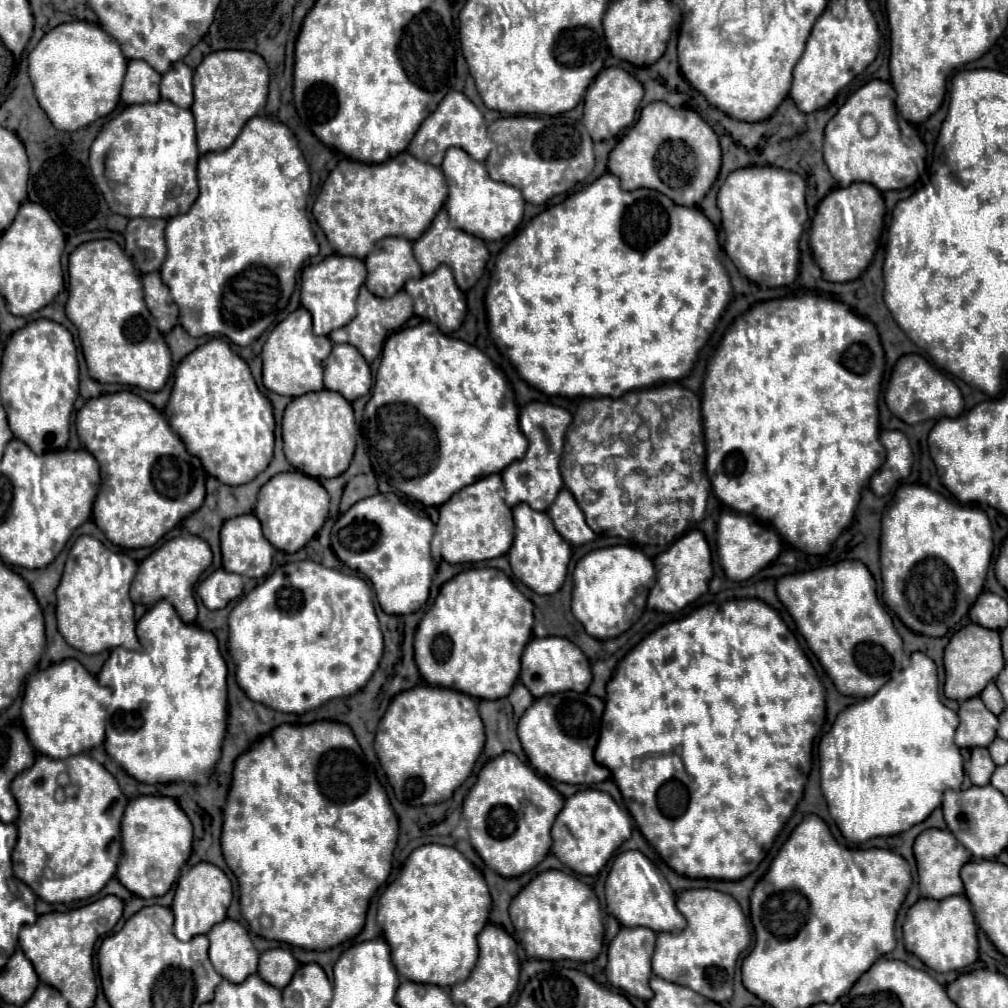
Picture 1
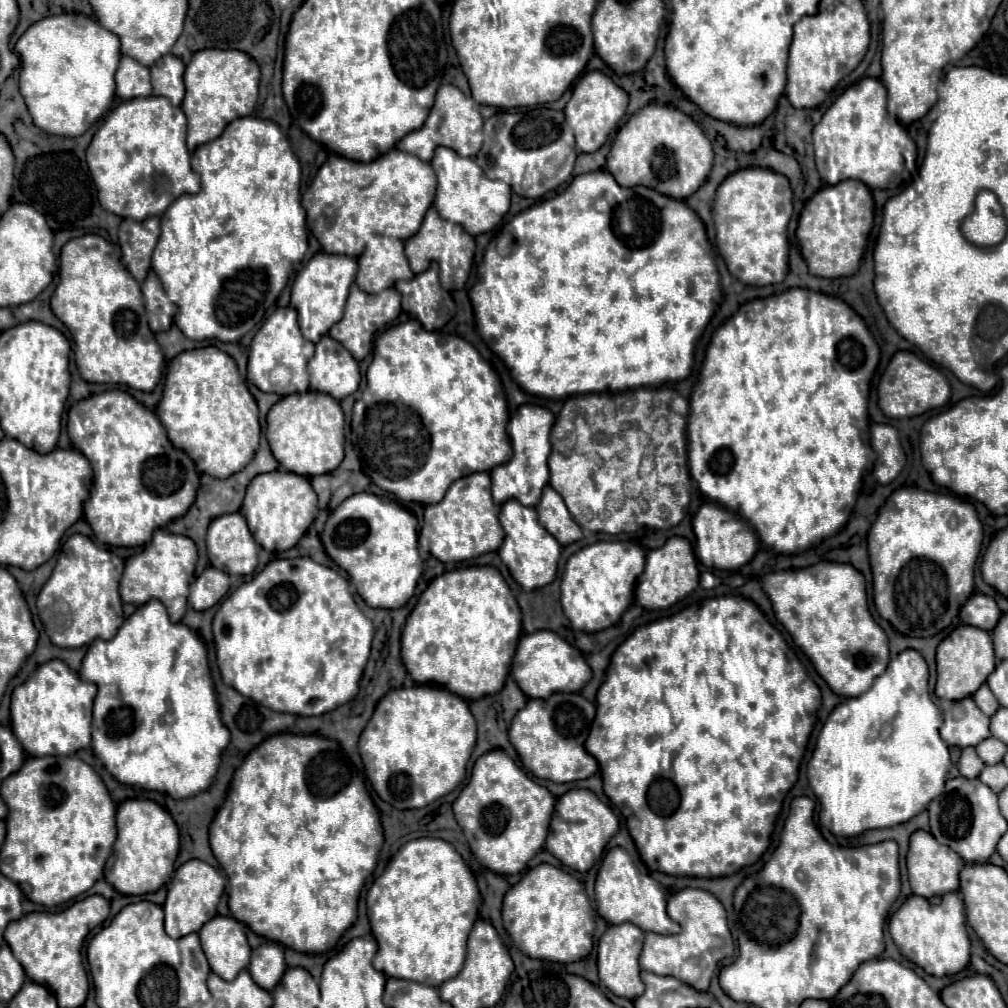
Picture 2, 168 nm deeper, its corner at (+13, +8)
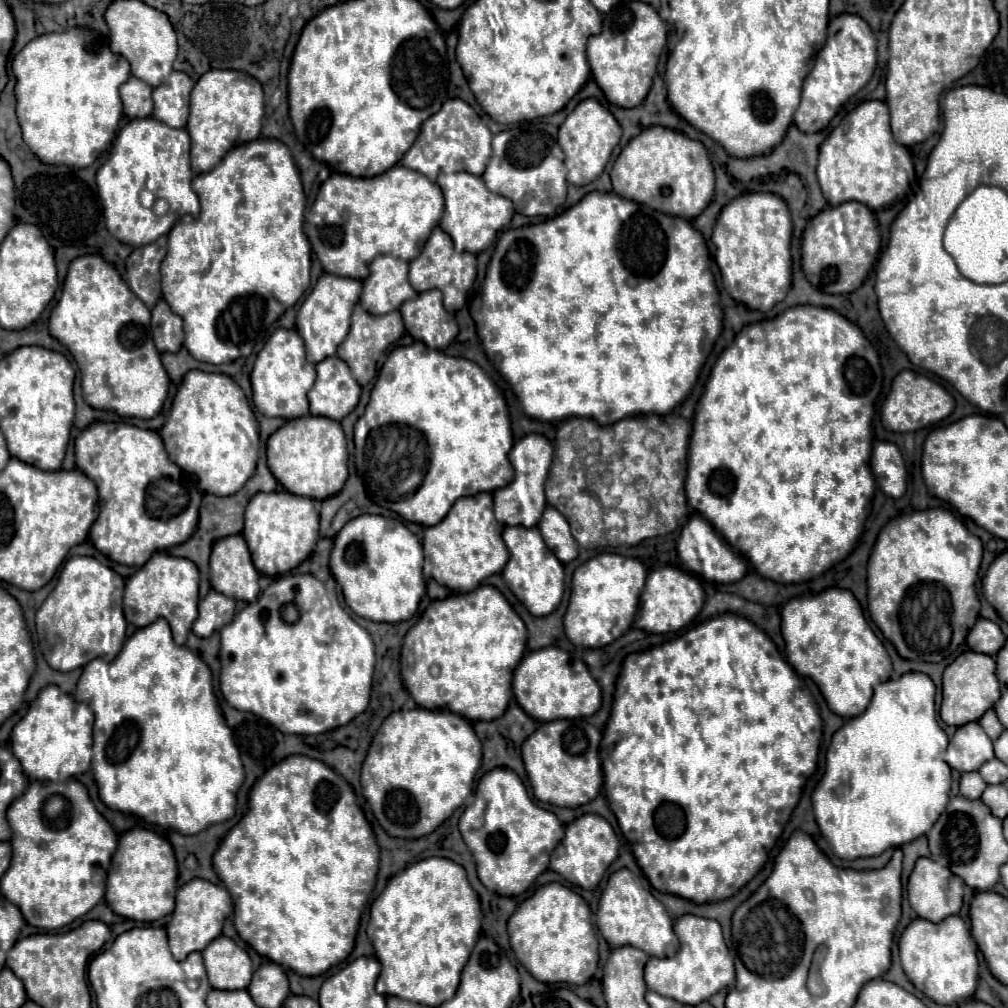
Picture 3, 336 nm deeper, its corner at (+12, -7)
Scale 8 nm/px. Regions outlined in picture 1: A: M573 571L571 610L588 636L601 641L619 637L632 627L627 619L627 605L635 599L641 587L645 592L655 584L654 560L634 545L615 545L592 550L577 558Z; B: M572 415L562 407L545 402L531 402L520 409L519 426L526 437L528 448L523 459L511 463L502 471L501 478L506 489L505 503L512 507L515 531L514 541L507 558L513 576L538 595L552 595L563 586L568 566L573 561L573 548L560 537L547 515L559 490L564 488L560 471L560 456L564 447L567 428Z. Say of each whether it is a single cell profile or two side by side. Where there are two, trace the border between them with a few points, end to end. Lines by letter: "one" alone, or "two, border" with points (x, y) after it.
A: one
B: two, border (512, 508), (516, 504), (526, 503), (536, 511), (546, 512)

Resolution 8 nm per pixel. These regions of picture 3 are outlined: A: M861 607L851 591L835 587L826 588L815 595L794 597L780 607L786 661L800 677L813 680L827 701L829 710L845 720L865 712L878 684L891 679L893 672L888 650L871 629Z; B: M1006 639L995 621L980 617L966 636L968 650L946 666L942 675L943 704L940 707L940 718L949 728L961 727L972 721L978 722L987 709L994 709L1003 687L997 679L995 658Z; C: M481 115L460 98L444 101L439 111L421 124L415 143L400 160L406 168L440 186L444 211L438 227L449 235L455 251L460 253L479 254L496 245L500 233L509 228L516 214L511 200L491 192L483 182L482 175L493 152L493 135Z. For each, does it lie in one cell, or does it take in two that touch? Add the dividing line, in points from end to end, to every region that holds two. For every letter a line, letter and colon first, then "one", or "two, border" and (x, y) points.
A: one
B: two, border (968, 649), (991, 655), (994, 658)
C: two, border (481, 177), (468, 171), (442, 171), (436, 177), (436, 181)

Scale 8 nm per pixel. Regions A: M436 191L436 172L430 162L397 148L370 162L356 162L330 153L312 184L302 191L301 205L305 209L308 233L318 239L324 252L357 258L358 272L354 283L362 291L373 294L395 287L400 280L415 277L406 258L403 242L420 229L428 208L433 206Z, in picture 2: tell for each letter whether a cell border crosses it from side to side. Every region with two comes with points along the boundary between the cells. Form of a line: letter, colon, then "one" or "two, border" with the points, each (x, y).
A: two, border (402, 242), (396, 236), (376, 233), (367, 241), (363, 251), (357, 258)

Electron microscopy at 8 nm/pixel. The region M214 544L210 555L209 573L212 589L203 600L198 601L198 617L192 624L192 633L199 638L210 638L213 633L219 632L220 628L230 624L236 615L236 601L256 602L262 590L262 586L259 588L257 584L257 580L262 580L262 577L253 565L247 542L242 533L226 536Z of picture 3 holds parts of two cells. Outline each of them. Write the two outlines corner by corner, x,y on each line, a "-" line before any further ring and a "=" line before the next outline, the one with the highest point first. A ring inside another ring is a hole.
242,533
226,536
217,540
214,544
210,555
209,573
212,590
233,598
235,601
256,602
262,590
262,586
259,588
257,580
262,580
262,577
253,565
247,542
244,540
=
211,589
203,600
198,601
198,617
192,624
192,633
199,638
210,638
213,633
219,632
220,628
234,620
235,603
233,598

